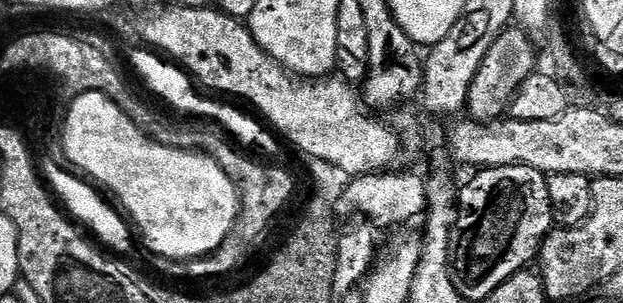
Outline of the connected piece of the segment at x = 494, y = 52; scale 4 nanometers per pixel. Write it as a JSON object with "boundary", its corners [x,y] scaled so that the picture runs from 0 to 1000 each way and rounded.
{"boundary":[[[814,92],[788,142],[751,307],[750,366],[759,399],[778,399],[811,373],[827,300],[838,284],[849,244],[859,241],[857,142],[849,112],[836,92]]]}

